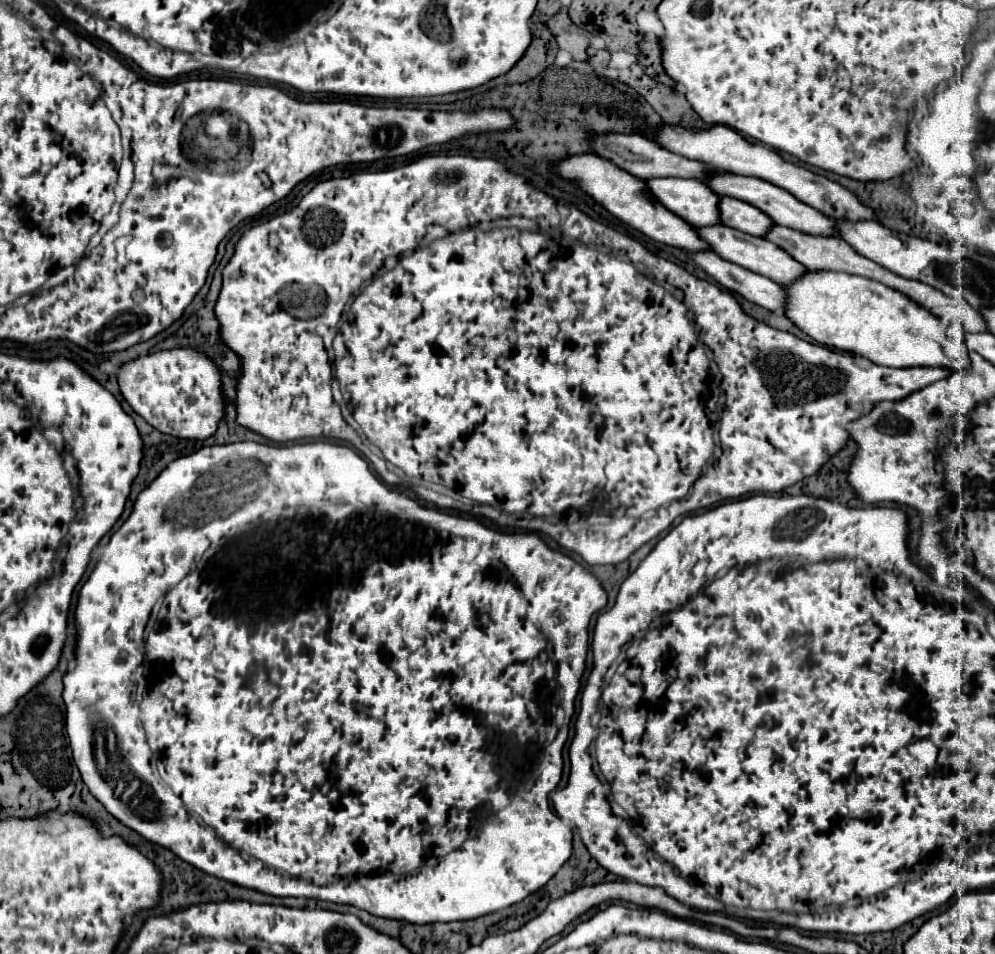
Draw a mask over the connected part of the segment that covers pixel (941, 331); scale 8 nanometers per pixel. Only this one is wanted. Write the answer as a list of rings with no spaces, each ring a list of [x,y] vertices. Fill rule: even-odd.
[[[811,271],[797,283],[785,285],[785,289],[785,315],[821,345],[859,353],[885,367],[943,367],[953,371],[971,367],[961,323],[943,323],[927,309],[917,307],[907,295],[879,281],[833,271]],[[951,331],[957,331],[957,339],[951,337]]]

